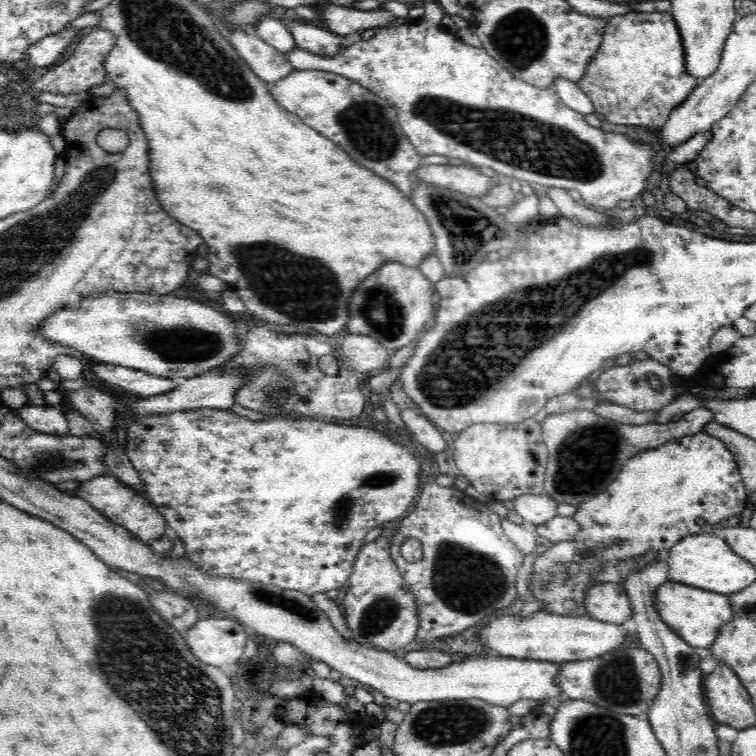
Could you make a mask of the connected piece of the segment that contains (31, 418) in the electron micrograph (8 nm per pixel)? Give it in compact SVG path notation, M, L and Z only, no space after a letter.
M28 403L16 412L26 425L36 429L36 431L50 433L50 435L68 433L68 420L58 406L53 407L48 404L36 406Z

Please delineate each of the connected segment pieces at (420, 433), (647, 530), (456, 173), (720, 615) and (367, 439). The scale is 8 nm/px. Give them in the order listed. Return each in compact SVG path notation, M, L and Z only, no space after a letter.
M401 410L400 417L406 428L412 432L413 437L426 449L434 454L444 451L447 445L443 438L444 434L440 433L440 430L422 414L418 414L414 410Z
M704 431L639 452L626 460L607 492L592 496L577 506L573 519L581 527L575 537L552 543L544 552L533 555L533 573L527 584L529 596L542 602L543 610L548 613L584 616L584 598L589 587L600 583L596 574L602 572L602 562L617 565L622 560L644 556L646 552L662 548L670 550L685 536L716 532L718 524L721 525L730 516L742 514L748 505L748 493L733 452L721 440Z
M421 164L414 172L413 178L426 186L441 186L461 192L466 197L487 194L494 182L480 171L480 167L472 165L426 165Z
M668 580L662 586L658 586L654 596L654 607L673 632L678 633L691 647L706 652L720 630L734 618L734 607L730 605L728 597L729 595Z
M200 408L194 410L184 410L177 412L170 412L164 415L155 415L152 417L147 417L140 422L131 423L126 426L126 440L127 445L125 446L125 453L127 457L132 461L134 468L138 471L138 476L143 481L143 485L147 490L147 496L152 501L152 504L157 508L157 511L161 513L162 518L165 520L165 523L174 530L177 534L177 538L182 540L182 544L184 544L185 554L184 557L193 562L200 570L204 571L208 576L225 576L226 578L237 578L238 580L247 580L251 583L262 583L262 584L270 584L272 586L277 586L278 588L284 588L286 590L292 589L295 591L303 592L308 596L313 596L318 593L326 593L328 590L340 589L344 584L346 584L346 580L348 580L348 576L350 572L352 572L352 566L354 566L354 560L356 560L356 556L358 556L358 550L362 548L362 544L364 544L364 536L372 530L372 528L376 528L376 526L389 526L391 523L398 520L408 508L412 507L414 504L414 498L418 496L418 490L420 490L420 485L422 484L420 479L420 462L406 449L406 447L400 445L399 443L394 442L394 440L390 439L389 433L381 430L377 430L377 428L361 428L356 426L341 426L335 424L334 422L318 422L318 420L308 420L308 418L304 418L304 420L286 420L284 417L276 417L272 420L266 420L264 422L252 422L252 420L247 420L246 418L242 418L240 416L236 416L232 411L226 409L217 409L217 408Z

